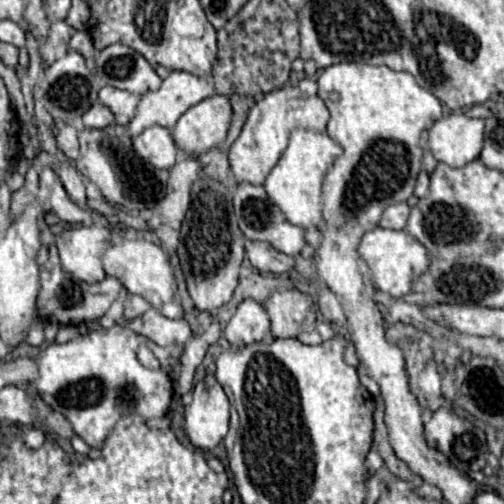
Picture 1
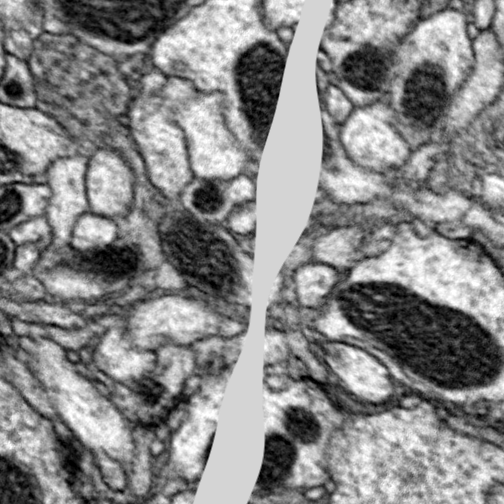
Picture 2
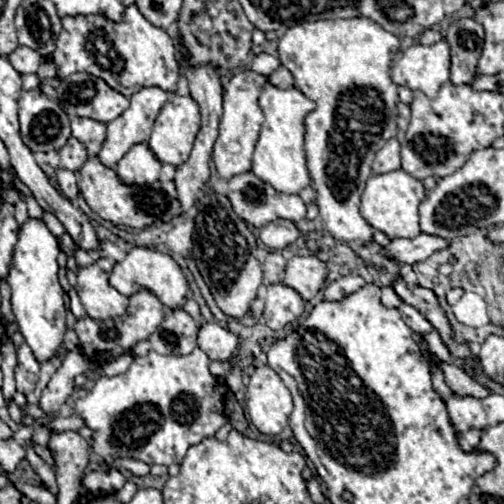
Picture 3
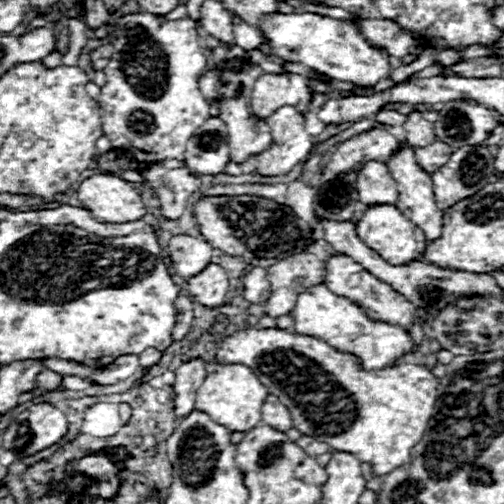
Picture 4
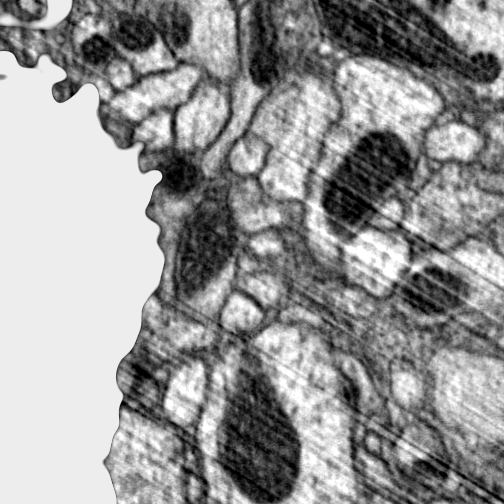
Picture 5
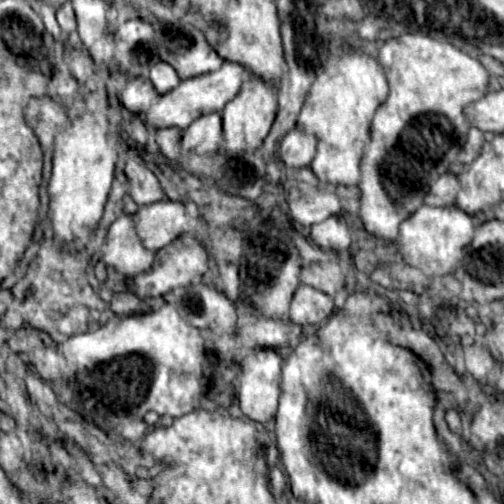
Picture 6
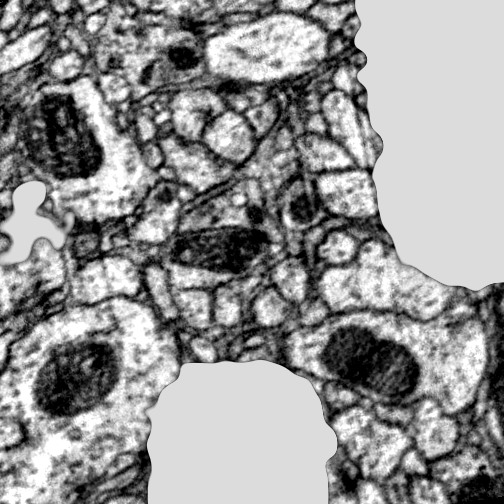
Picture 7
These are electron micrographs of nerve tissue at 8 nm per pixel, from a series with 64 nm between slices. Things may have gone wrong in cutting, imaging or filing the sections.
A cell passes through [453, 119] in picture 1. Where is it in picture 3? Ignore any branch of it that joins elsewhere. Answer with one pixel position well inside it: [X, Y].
[425, 68]

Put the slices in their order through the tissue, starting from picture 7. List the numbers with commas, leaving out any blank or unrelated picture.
7, 6, 5, 4, 3, 2, 1

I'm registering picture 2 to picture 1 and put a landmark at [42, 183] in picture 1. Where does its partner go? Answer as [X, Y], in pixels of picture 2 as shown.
[38, 339]

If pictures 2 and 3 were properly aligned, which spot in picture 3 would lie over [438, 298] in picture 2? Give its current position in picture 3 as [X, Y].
[369, 375]

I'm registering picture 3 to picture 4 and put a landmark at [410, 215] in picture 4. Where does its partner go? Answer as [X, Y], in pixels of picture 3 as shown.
[149, 127]

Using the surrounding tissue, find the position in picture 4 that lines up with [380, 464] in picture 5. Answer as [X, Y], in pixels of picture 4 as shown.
[27, 386]

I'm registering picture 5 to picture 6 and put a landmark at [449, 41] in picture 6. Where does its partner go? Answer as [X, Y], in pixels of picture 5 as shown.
[407, 66]

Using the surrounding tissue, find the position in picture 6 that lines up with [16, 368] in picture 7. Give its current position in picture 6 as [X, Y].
[318, 495]

